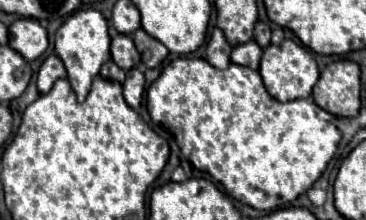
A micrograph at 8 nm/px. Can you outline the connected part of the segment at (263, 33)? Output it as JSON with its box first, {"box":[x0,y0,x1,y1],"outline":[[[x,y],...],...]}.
{"box":[254,22,270,48],"outline":[[[258,22],[258,24],[256,24],[254,40],[256,40],[262,48],[266,48],[266,46],[270,44],[270,28],[268,28],[264,22]]]}

